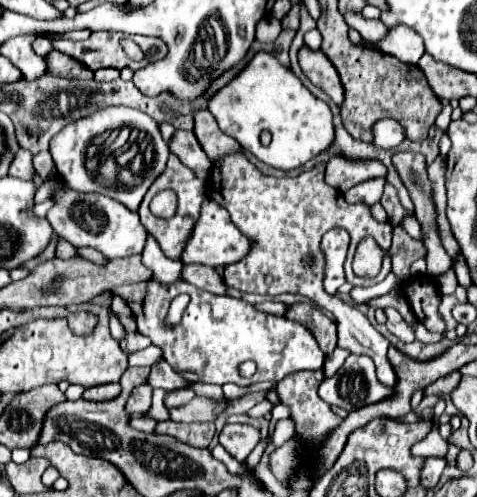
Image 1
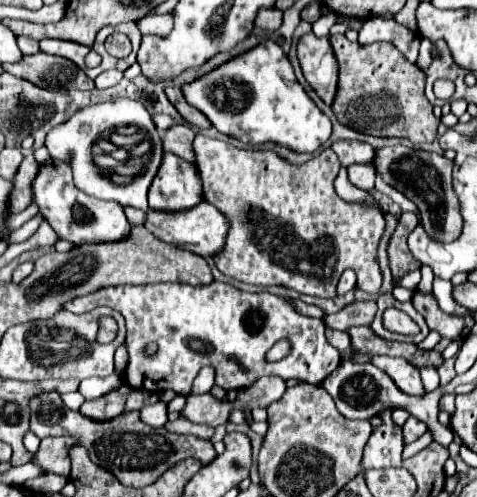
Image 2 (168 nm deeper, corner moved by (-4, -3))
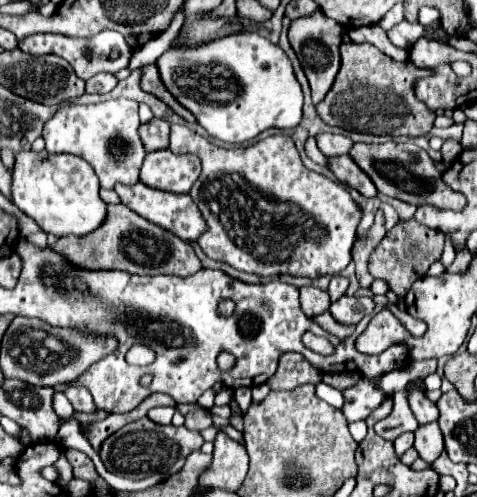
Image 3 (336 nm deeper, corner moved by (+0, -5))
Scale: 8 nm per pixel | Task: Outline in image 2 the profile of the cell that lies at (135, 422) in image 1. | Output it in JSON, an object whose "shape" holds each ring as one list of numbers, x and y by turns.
{"shape":[[156,402,156,404,150,404,150,406,144,406,140,410,142,414,142,422,150,424,150,426,164,426,168,422,168,410,166,410,166,402]]}

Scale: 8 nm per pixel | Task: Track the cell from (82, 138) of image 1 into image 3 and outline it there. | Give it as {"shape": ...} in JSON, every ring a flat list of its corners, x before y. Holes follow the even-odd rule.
{"shape":[[106,100,106,102,100,102,100,104,76,104,76,106,64,106,60,114,52,116,52,120,48,120,44,124,44,134,42,138,46,140,46,150,50,154,74,154,74,156,80,156,82,160,86,160,98,180,100,180,100,186,102,188,108,188,108,190,114,190,116,184,124,184,124,186,132,186,136,184,138,176,140,176,140,168,142,168,142,162,144,162,144,156,146,156,146,150,144,150,144,144,140,140,140,134,138,134,138,128,140,128,140,120,138,120,138,102,134,100],[116,138,122,138,126,142,126,156,124,158,114,158,110,154,110,148,112,144,116,144]]}

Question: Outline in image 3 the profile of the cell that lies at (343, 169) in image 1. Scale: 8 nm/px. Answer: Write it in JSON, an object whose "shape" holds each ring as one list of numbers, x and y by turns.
{"shape":[[318,134,316,136,316,142,318,142,318,148,328,156,328,158,334,158,334,156,342,156,342,154,350,154,350,148,352,148,352,140,342,136,342,134]]}

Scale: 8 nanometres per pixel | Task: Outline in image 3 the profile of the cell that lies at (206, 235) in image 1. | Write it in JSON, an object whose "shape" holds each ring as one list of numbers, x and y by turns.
{"shape":[[134,184,132,188,114,188,120,196,120,200,134,210,136,214,140,214,142,218,150,220,152,224,158,224,160,228,168,230,174,236,180,236,180,240,184,242,196,242,206,230,206,220,202,216,202,212,196,208,196,204,192,202,190,196,172,196,170,192,154,192,154,188,144,188,144,184]]}

